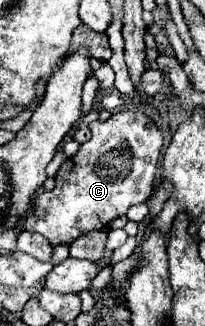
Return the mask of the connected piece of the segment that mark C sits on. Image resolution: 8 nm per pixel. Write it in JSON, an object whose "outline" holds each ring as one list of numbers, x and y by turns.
{"outline":[[125,109,113,113,107,121,93,121,91,139,61,165,54,177,55,187,35,197,33,213,25,217,23,227,41,233,51,247,69,245,85,233,107,229,131,205,145,203,151,197,161,147,161,131,143,111]]}

